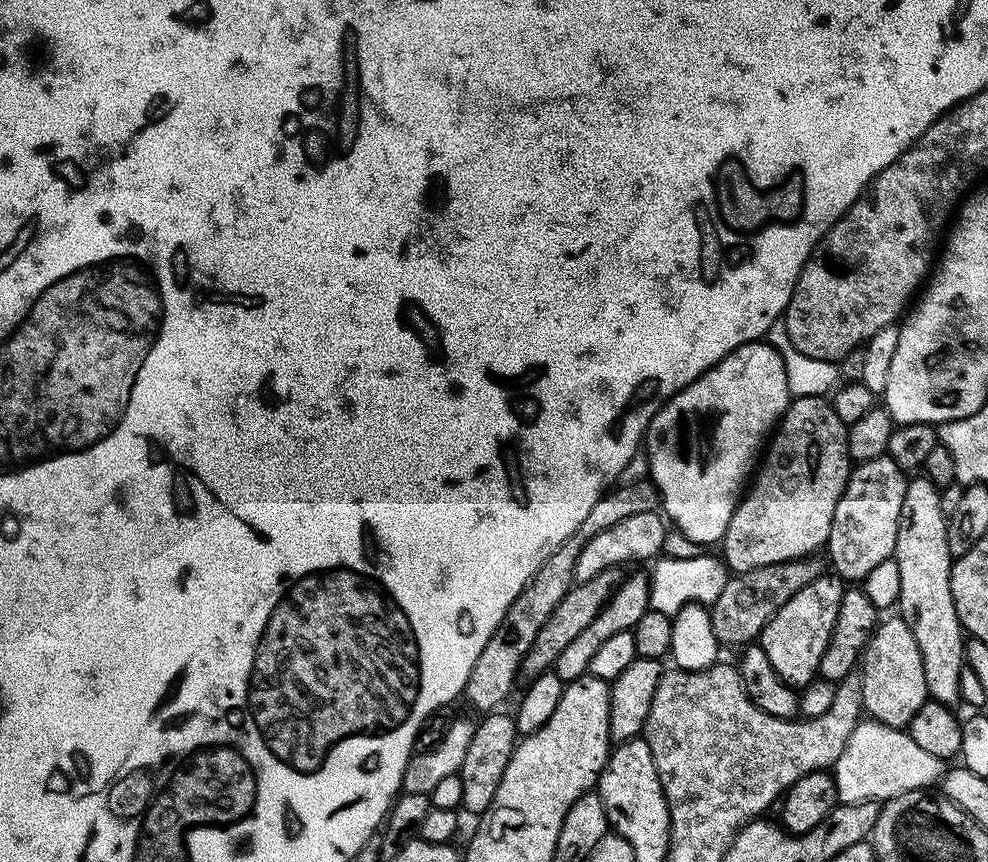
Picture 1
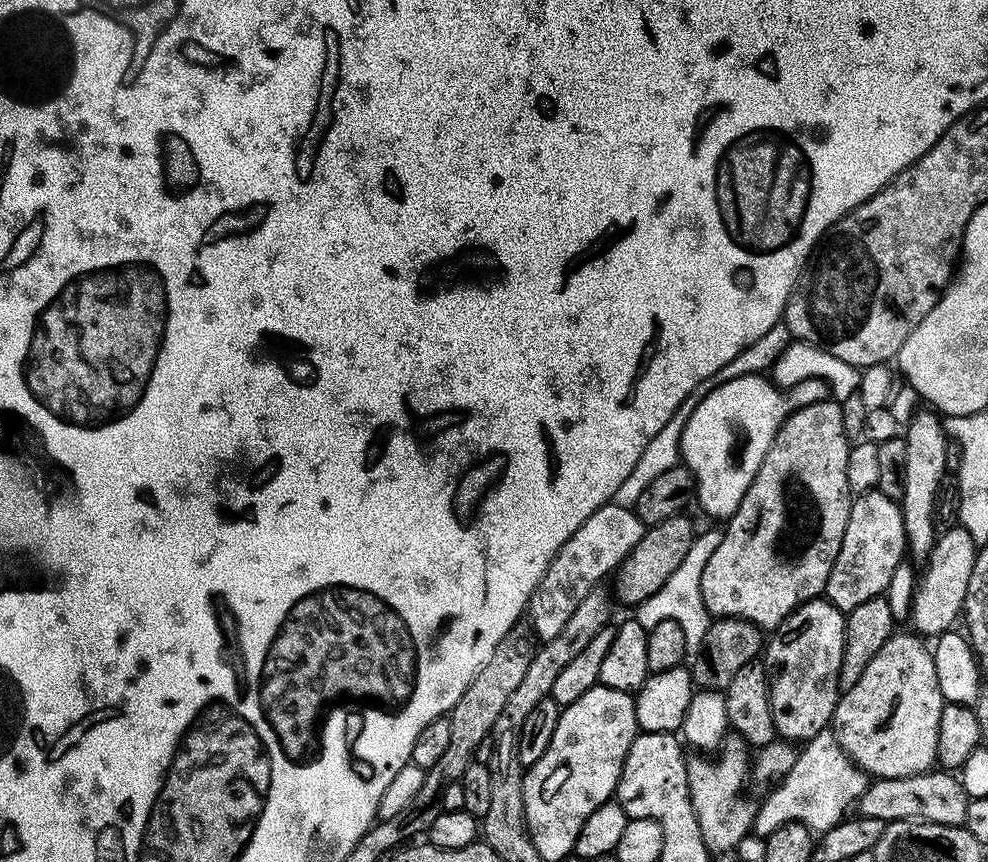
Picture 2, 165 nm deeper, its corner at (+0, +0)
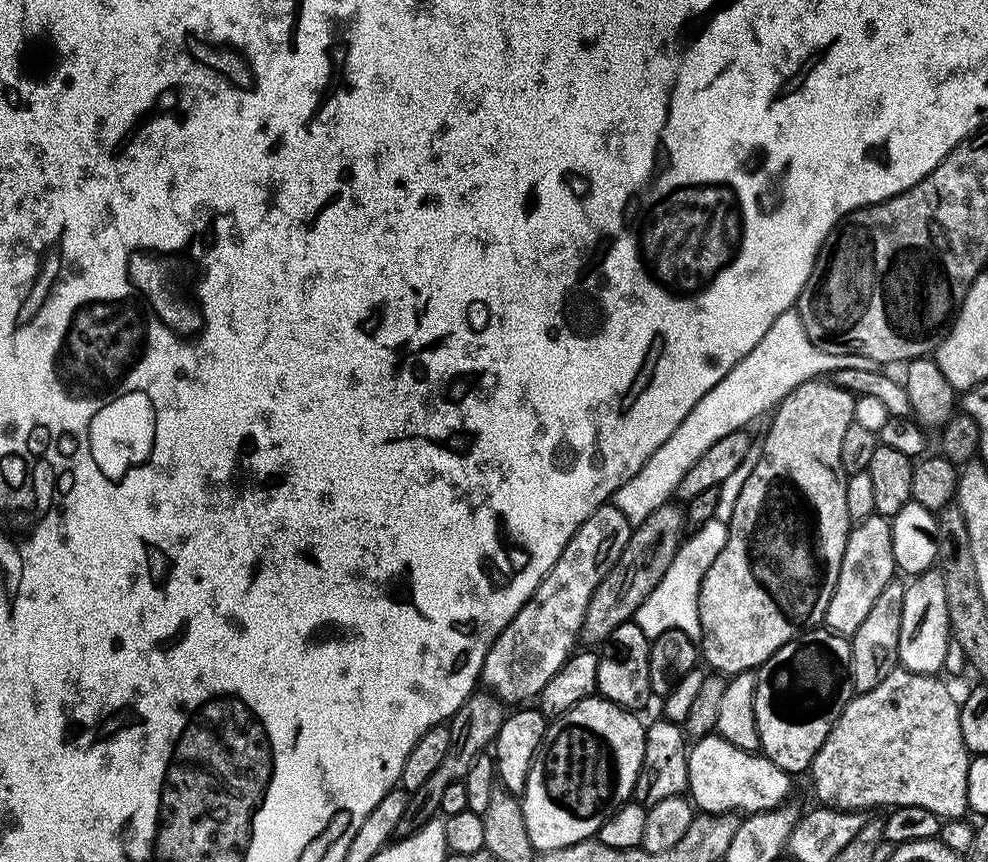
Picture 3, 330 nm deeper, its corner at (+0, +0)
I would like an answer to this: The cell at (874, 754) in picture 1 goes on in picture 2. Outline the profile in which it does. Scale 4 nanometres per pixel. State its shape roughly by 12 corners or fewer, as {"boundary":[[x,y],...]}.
{"boundary":[[831,731],[797,751],[756,812],[755,835],[788,823],[823,834],[870,777]]}

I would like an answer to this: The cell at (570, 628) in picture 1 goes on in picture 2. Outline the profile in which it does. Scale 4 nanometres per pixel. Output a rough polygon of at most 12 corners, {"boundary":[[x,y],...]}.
{"boundary":[[678,514],[645,529],[615,573],[619,603],[657,593],[692,549]]}

